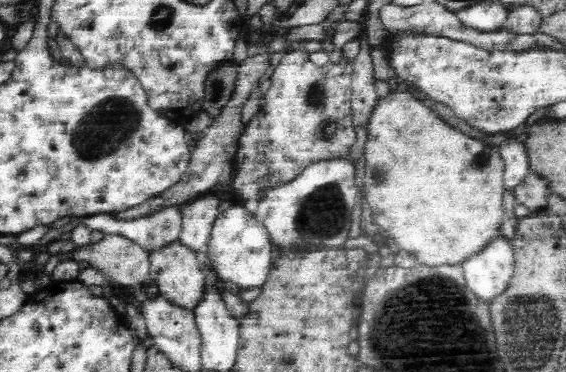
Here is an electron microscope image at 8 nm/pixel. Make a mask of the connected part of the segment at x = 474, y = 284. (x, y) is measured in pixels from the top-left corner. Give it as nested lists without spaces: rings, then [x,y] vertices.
[[[498,235],[482,253],[466,261],[462,267],[470,292],[478,302],[490,308],[495,299],[506,292],[512,280],[515,269],[512,243]]]

